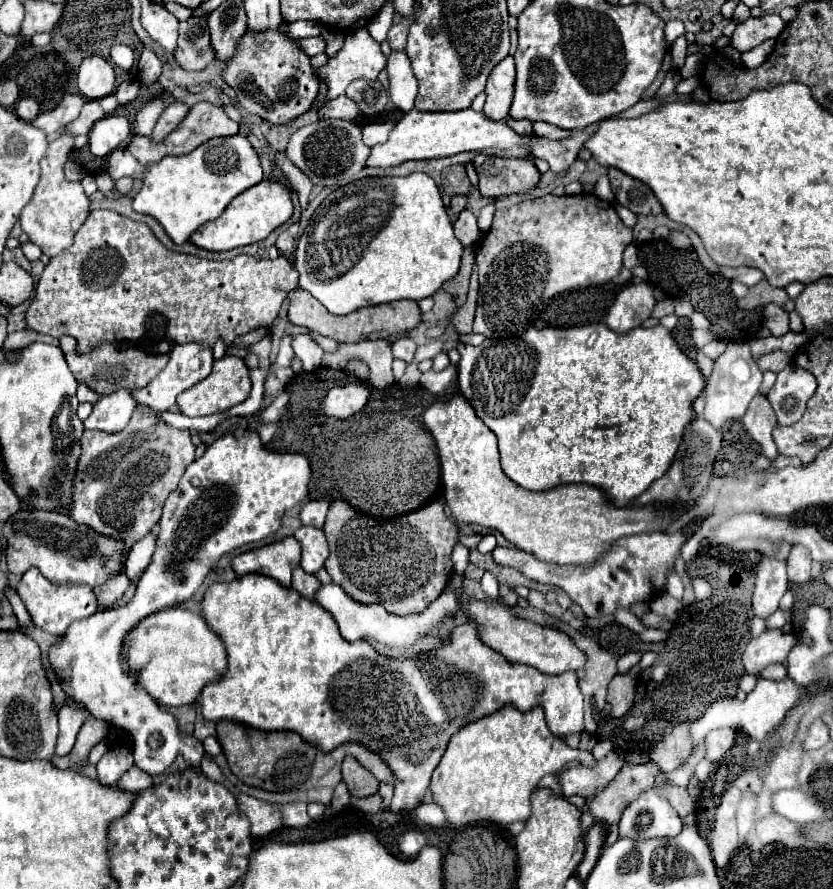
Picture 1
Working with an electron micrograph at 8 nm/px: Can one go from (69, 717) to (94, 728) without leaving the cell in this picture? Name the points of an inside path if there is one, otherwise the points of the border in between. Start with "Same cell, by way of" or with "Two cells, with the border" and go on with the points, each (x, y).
Two cells, with the border (55, 755), (65, 757), (72, 752), (77, 735), (84, 723), (89, 720), (90, 715)

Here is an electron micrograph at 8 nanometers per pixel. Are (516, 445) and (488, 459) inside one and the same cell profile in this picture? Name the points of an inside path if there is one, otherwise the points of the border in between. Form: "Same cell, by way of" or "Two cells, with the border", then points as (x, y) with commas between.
Two cells, with the border (489, 428), (496, 434), (498, 451), (500, 454), (500, 465), (502, 466), (502, 471), (504, 471), (505, 476), (508, 476), (510, 480)

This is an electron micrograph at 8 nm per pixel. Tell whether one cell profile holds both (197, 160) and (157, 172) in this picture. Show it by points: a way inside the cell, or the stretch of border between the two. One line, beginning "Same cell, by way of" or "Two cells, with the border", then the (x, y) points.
Same cell, by way of (163, 178)

